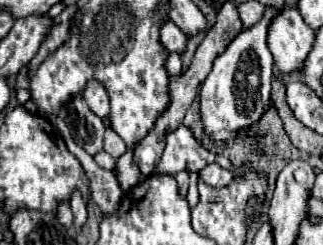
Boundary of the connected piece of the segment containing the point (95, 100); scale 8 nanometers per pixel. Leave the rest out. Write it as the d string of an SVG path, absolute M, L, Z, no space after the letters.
M91 78L83 90L83 98L87 100L89 108L93 112L97 112L97 116L101 116L101 118L109 116L109 96L107 96L103 82Z

